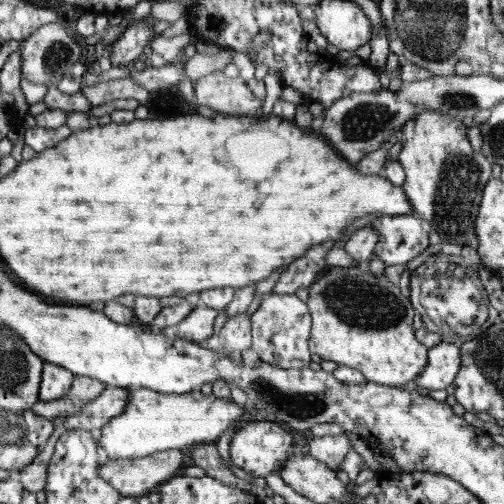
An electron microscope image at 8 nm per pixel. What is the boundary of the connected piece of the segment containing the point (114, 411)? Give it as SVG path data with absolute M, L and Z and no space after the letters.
M108 386L98 398L92 402L86 402L79 414L69 416L61 431L66 430L90 430L95 434L102 426L108 424L110 418L116 418L124 412L128 404L128 389L122 387Z

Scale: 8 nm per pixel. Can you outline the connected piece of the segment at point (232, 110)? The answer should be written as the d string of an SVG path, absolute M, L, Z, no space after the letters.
M218 69L213 74L194 83L197 104L216 110L218 115L256 116L256 112L263 104L262 100L258 100L246 88L240 76L226 78L222 71Z

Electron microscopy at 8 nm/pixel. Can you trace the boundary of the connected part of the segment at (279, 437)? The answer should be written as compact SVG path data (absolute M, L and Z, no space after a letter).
M260 417L248 418L233 431L229 456L238 468L242 468L253 477L266 478L268 474L280 472L284 463L288 461L288 455L299 450L292 433L282 429L274 421L263 420Z

